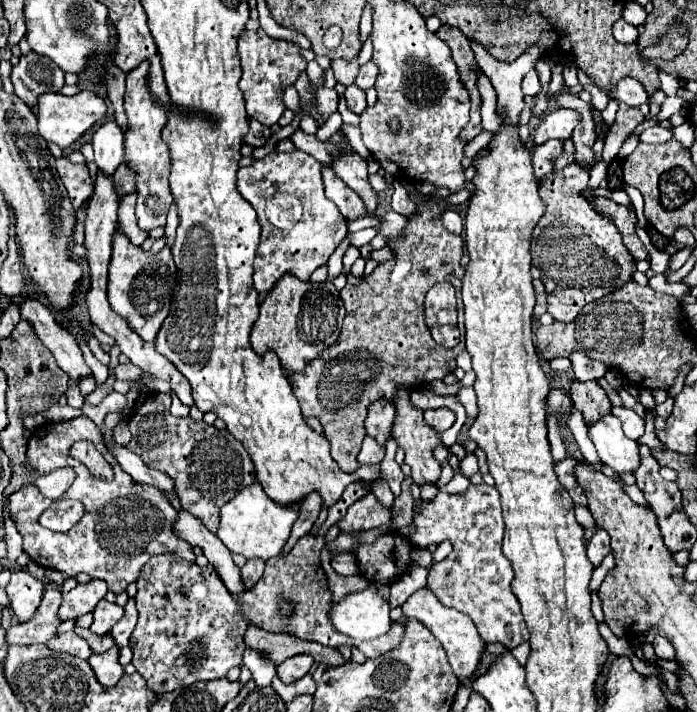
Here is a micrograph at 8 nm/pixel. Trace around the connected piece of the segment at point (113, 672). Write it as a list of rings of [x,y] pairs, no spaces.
[[[113,646],[103,654],[91,654],[89,664],[103,686],[115,686],[123,676],[123,666],[119,664],[119,646]]]

